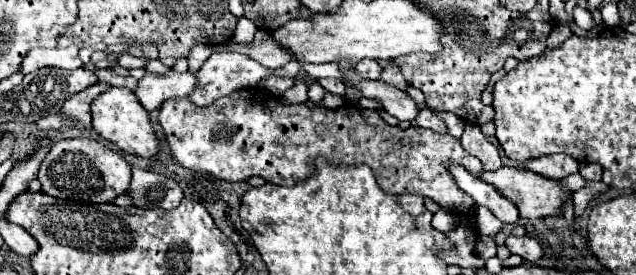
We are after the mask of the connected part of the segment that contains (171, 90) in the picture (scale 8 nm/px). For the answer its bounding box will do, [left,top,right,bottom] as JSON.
[135,69,197,111]

